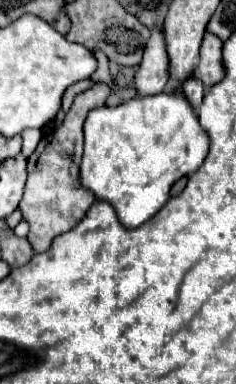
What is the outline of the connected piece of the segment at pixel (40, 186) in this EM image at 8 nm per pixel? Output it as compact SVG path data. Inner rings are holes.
M97 82L89 90L77 94L61 126L55 130L49 130L41 138L35 152L27 158L29 178L25 184L25 194L19 204L19 210L23 214L23 220L29 222L27 240L31 242L35 252L49 250L51 242L59 234L75 228L83 220L91 204L97 200L95 194L87 190L79 180L79 166L83 156L83 122L89 110L105 106L105 100L109 94L111 94L111 88L109 84L103 84L103 82Z

